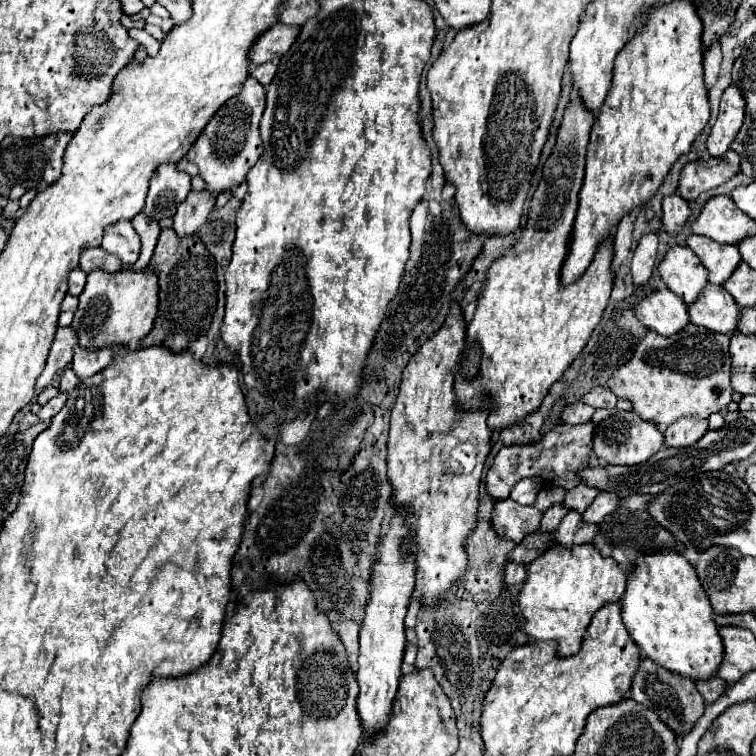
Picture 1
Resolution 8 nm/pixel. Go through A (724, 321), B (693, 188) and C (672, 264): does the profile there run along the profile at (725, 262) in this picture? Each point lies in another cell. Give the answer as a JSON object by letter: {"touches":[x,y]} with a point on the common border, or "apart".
{"A":{"touches":[716,284]},"B":"apart","C":{"touches":[700,261]}}

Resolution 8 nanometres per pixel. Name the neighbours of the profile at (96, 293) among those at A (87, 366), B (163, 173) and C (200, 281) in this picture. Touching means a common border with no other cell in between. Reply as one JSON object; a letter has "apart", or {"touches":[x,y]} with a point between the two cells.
{"A":{"touches":[93,349]},"B":"apart","C":{"touches":[158,303]}}

